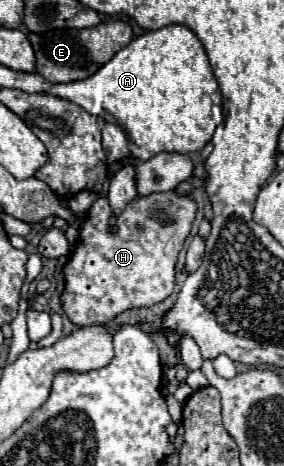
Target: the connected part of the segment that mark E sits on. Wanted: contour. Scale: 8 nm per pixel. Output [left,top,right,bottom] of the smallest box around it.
[27,18,133,82]

